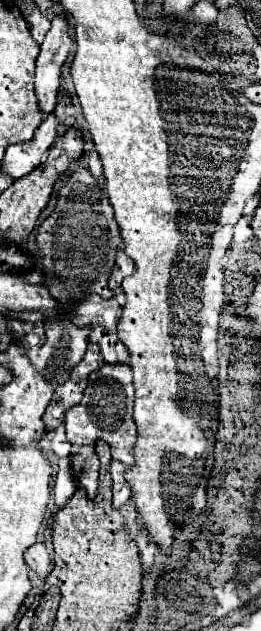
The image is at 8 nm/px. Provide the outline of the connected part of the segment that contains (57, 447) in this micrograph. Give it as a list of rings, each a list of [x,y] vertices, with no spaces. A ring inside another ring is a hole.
[[[62,429],[62,437],[52,437],[50,439],[50,449],[58,455],[58,457],[64,457],[70,453],[70,443],[66,441],[64,437],[64,429]]]

